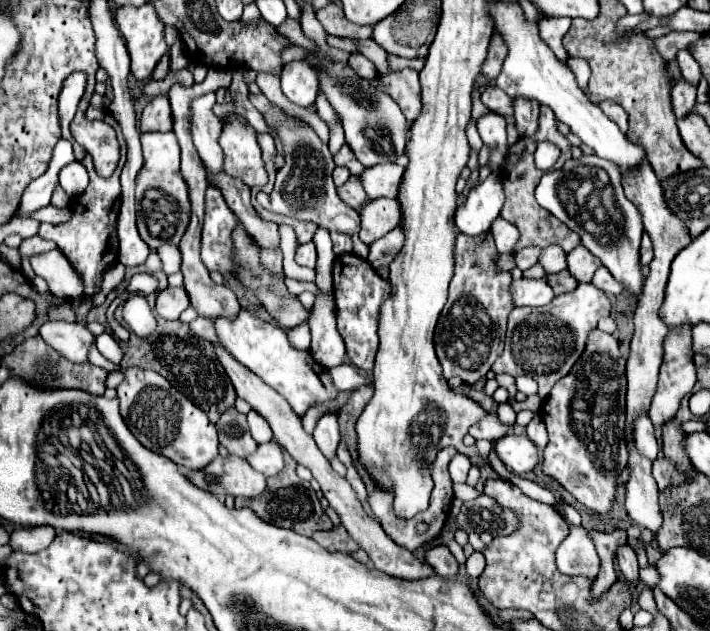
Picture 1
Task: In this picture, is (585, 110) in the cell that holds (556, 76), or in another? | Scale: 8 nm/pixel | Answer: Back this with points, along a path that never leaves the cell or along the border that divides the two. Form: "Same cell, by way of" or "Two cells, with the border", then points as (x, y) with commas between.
Same cell, by way of (556, 88)

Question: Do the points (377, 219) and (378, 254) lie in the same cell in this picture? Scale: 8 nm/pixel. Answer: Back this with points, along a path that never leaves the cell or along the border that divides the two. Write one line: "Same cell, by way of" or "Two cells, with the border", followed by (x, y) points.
Two cells, with the border (368, 246), (398, 226)

